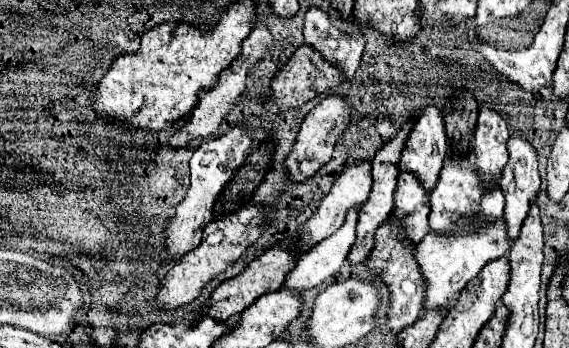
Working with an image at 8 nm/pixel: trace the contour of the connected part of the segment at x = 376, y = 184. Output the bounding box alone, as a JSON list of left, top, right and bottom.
[347,119,415,265]

